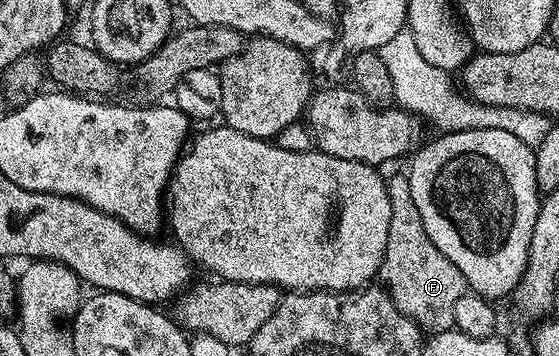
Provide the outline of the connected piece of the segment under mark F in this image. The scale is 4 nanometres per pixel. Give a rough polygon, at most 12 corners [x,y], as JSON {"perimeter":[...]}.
{"perimeter":[[407,174],[386,179],[378,277],[428,335],[454,330],[465,276],[429,240]]}

